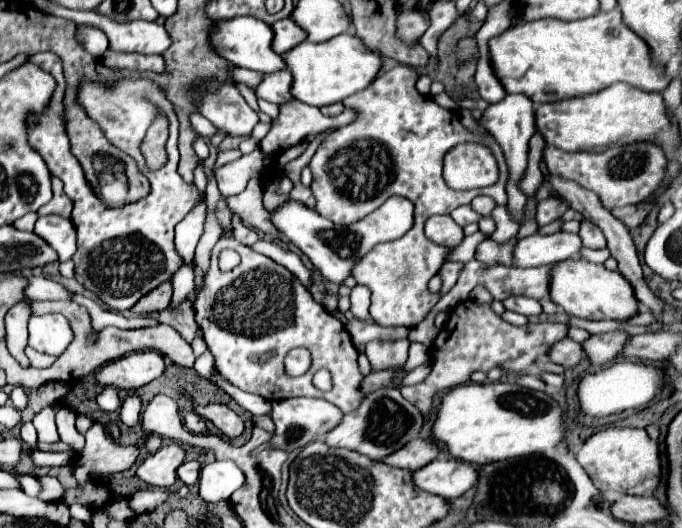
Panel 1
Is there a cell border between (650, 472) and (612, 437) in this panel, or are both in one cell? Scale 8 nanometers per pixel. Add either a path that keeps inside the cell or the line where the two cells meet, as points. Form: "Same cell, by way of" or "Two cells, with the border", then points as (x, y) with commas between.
Same cell, by way of (643, 459)

